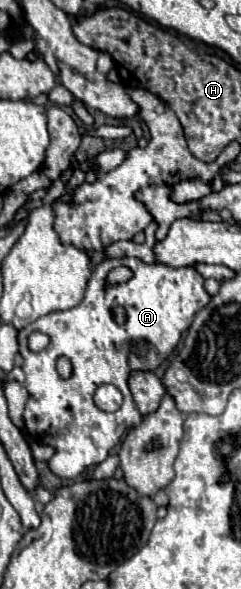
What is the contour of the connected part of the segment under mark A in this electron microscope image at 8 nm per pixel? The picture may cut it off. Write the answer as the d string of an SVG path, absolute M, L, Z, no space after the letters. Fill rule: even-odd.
M128 256L108 258L92 270L92 276L90 276L88 288L86 288L86 296L76 308L70 308L64 312L52 312L50 316L42 316L18 332L20 354L24 358L22 370L26 374L24 388L28 390L24 424L34 440L54 448L54 454L48 460L48 466L58 478L62 478L62 480L80 478L86 470L90 470L92 466L98 466L100 462L104 462L108 458L110 450L116 444L120 444L120 440L128 428L142 422L142 414L138 412L134 398L132 398L132 392L128 388L130 374L136 370L156 370L176 350L182 334L190 328L194 316L208 302L210 302L210 294L204 290L204 278L190 266L188 268L172 268L166 264L144 264L142 260L128 258ZM116 266L132 268L134 276L126 284L116 284L112 288L106 288L106 274ZM114 306L124 306L126 324L120 326L114 322L114 318L112 318ZM34 330L50 336L48 348L38 352L38 354L30 352L26 346L26 338ZM60 356L66 356L72 362L70 378L62 378L56 370L56 360ZM100 384L114 384L122 392L124 402L122 402L122 408L118 412L108 414L108 412L102 412L98 406L94 406L92 396Z

